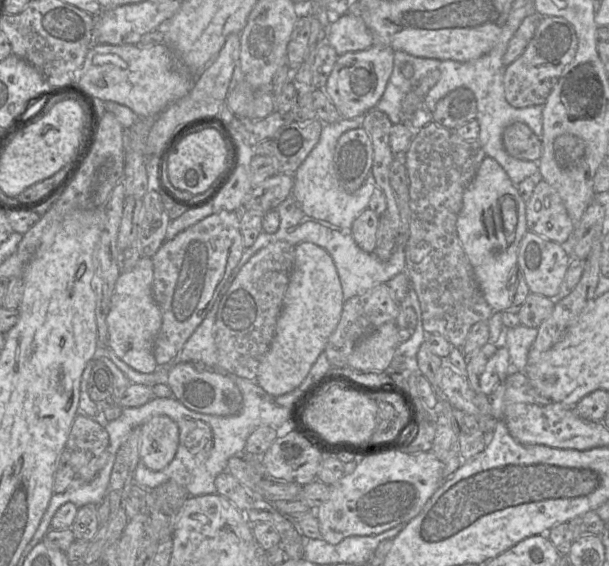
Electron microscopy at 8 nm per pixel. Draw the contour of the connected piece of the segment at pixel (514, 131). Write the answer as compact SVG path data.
M523 122L508 125L502 135L506 152L512 157L538 162L542 154L542 143L532 129Z

